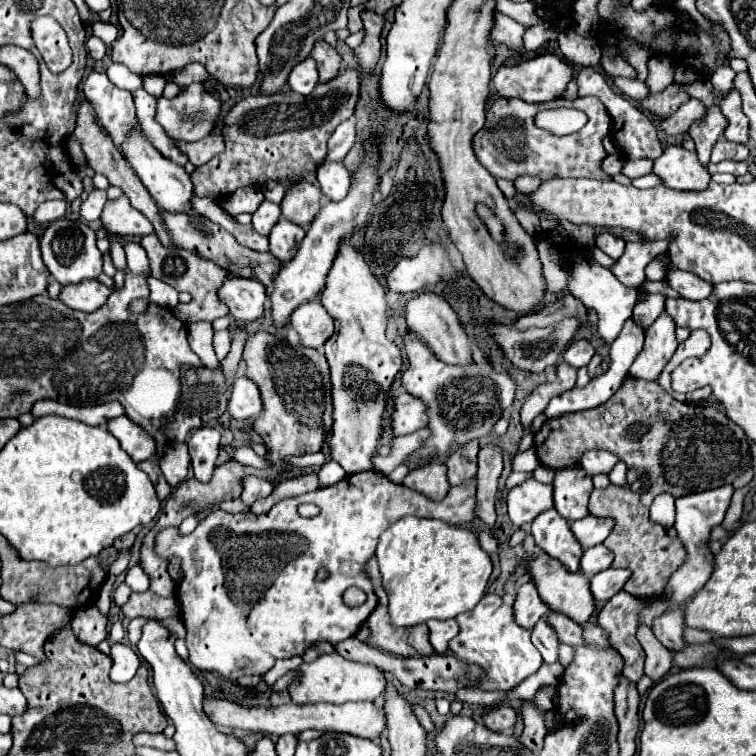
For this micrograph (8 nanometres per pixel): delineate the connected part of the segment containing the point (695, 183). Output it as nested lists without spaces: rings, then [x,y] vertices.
[[[682,146],[666,148],[664,154],[654,162],[652,172],[666,188],[672,190],[700,192],[710,182],[710,174],[704,166],[700,166],[698,156]]]

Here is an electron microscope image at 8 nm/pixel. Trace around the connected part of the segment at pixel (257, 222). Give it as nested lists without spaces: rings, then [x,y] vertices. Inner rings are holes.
[[[264,202],[254,214],[252,214],[252,226],[256,228],[256,232],[260,232],[262,236],[268,236],[272,226],[280,220],[280,206],[274,202]]]

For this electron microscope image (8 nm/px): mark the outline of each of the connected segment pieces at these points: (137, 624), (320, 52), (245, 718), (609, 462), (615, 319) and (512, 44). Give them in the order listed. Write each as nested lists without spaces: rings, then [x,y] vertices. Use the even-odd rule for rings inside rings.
[[[134,618],[134,620],[130,620],[130,624],[128,624],[128,640],[130,640],[130,644],[132,646],[136,646],[138,644],[138,640],[140,640],[140,634],[142,634],[142,626],[146,624],[146,618]]]
[[[324,40],[316,42],[316,46],[312,48],[312,54],[310,54],[316,64],[318,64],[318,72],[320,72],[320,82],[328,82],[332,80],[338,72],[340,72],[340,54]]]
[[[204,698],[204,712],[206,716],[226,728],[242,728],[248,732],[262,732],[262,734],[298,734],[306,728],[320,730],[320,732],[348,732],[352,736],[368,738],[368,740],[378,740],[382,732],[386,730],[386,712],[378,708],[374,702],[346,702],[346,704],[282,704],[282,706],[240,706],[236,702],[224,700],[224,698]]]
[[[590,450],[588,454],[584,454],[580,466],[584,470],[588,470],[590,476],[596,476],[596,474],[610,474],[610,470],[616,466],[616,462],[620,462],[620,458],[616,454],[610,454],[604,450]]]
[[[568,248],[568,254],[572,258],[572,266],[568,270],[568,292],[586,308],[592,308],[598,314],[598,332],[606,344],[612,344],[620,334],[624,322],[632,316],[632,308],[638,302],[638,290],[624,286],[608,268],[594,260],[590,250],[578,252],[576,248]]]
[[[496,14],[496,26],[492,30],[492,40],[496,42],[504,42],[512,52],[522,52],[524,50],[524,36],[526,28],[522,24],[518,24],[516,20],[504,16],[504,14]]]

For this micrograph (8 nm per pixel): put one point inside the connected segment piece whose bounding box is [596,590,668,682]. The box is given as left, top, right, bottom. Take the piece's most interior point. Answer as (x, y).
(621, 617)

